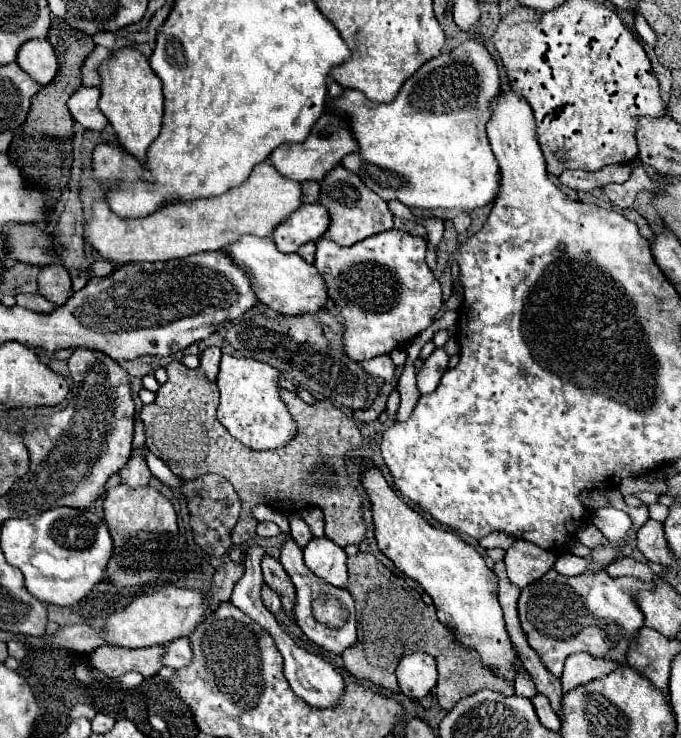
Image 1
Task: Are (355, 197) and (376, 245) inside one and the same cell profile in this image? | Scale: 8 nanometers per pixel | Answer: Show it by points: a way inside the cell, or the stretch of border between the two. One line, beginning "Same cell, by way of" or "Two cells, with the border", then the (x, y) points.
Two cells, with the border (323, 237), (336, 242), (339, 246), (349, 247), (371, 236), (394, 229)

